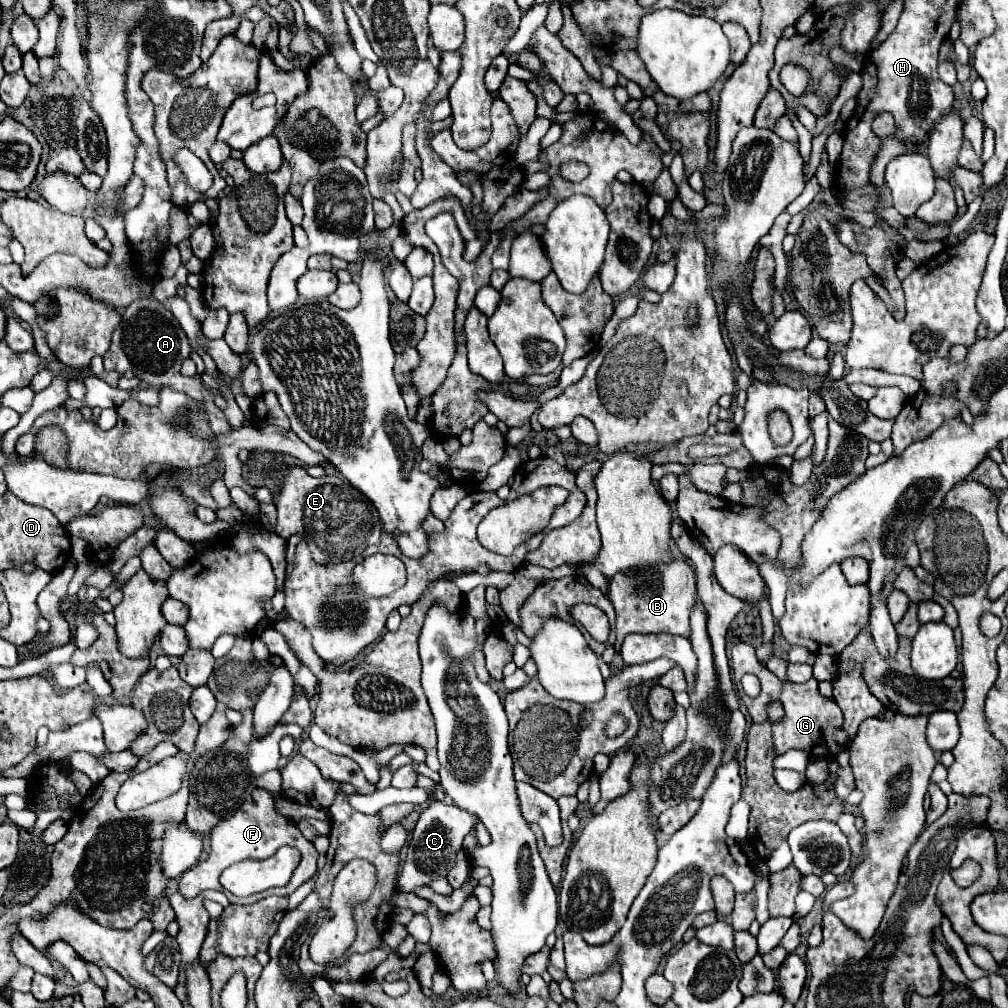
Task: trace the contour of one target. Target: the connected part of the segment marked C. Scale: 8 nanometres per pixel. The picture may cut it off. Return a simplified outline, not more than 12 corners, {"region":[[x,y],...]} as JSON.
{"region":[[432,801],[398,873],[410,893],[444,877],[478,817]]}

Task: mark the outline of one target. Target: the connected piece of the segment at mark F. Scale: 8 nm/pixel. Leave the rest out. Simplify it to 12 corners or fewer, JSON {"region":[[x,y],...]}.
{"region":[[254,789],[212,837],[208,859],[180,879],[186,899],[222,891],[232,863],[264,859],[282,845],[314,857],[296,823]]}

